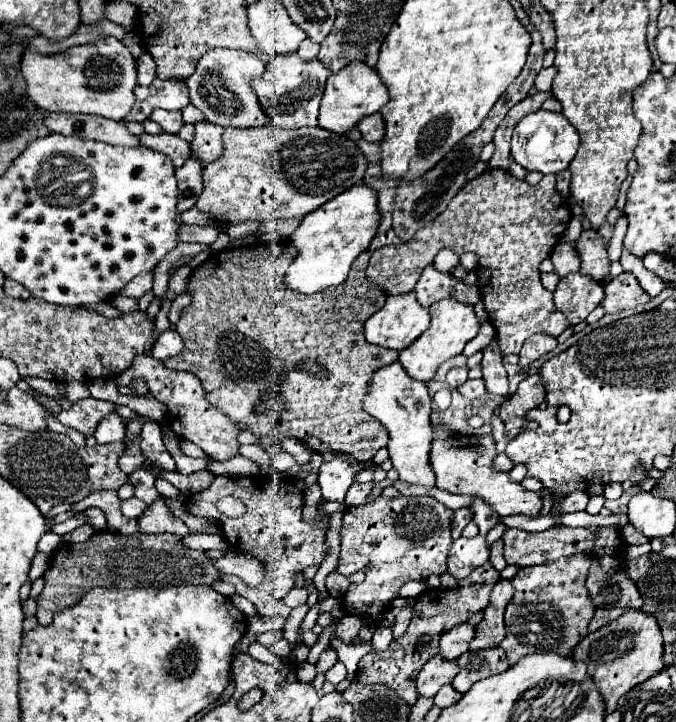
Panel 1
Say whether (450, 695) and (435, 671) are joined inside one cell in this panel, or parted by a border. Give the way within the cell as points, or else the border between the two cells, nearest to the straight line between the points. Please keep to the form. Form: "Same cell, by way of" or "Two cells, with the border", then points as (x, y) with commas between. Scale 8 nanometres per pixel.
Two cells, with the border (433, 698), (437, 695), (437, 692), (439, 692), (439, 690), (443, 686), (451, 685)

